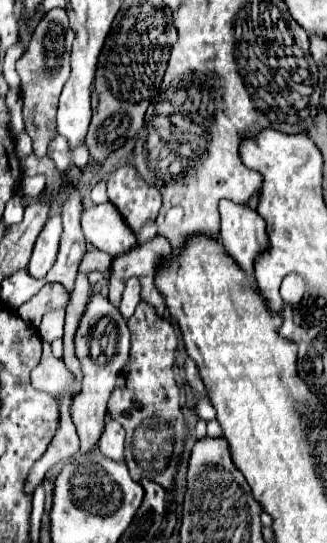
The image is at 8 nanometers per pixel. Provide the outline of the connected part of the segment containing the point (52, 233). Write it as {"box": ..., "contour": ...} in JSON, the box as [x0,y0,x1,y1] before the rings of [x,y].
{"box":[27,216,63,278],"contour":[[[59,216],[49,218],[45,228],[39,234],[35,246],[33,246],[33,256],[31,256],[31,262],[27,266],[27,270],[33,278],[45,278],[47,272],[51,270],[51,266],[55,264],[61,234],[63,234],[61,218]]]}

